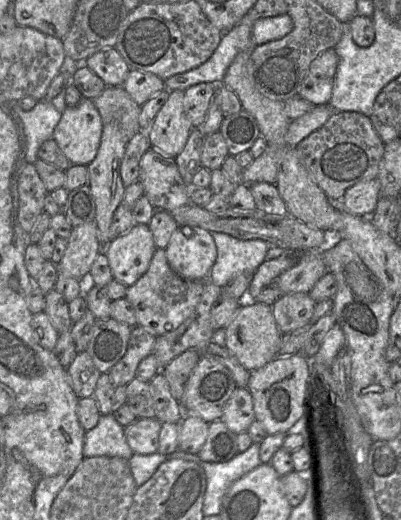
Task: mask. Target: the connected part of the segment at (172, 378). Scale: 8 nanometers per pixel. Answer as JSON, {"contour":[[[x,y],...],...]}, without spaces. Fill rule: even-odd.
{"contour":[[[187,350],[162,369],[161,372],[169,383],[171,394],[178,402],[183,398],[190,374],[201,357],[200,351]]]}

